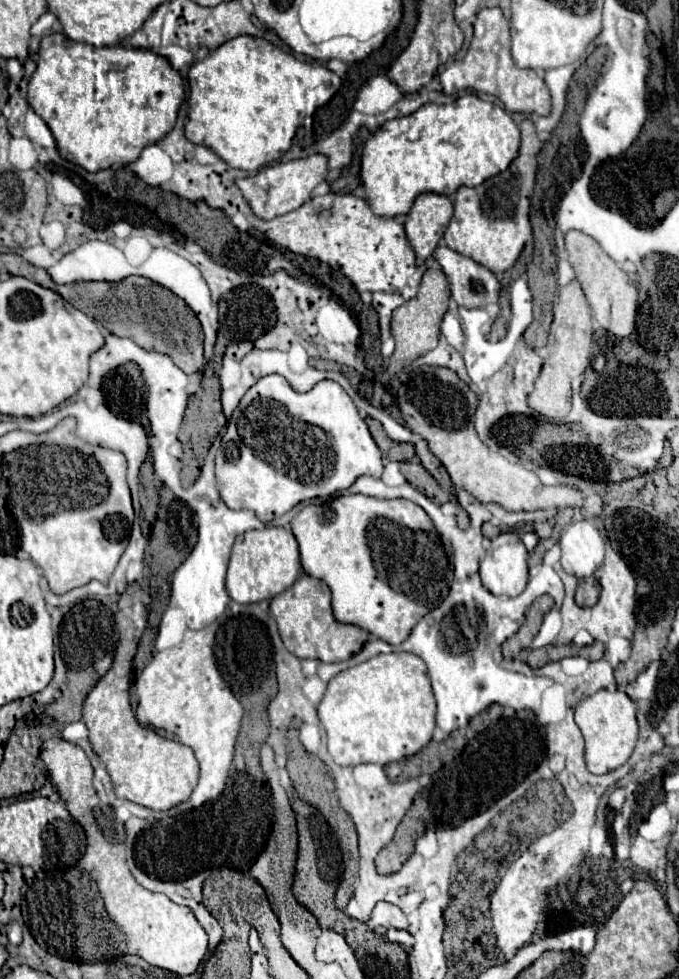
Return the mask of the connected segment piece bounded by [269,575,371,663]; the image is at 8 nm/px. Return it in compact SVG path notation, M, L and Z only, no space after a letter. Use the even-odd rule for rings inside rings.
M303 575L295 581L293 587L285 589L271 599L271 615L277 621L279 635L289 653L299 659L319 659L323 663L347 661L351 655L361 651L363 643L371 637L367 631L355 625L337 623L331 613L331 591L329 587L309 575Z

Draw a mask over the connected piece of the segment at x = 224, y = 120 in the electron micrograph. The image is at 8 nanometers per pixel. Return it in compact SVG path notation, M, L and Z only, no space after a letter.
M241 35L223 47L217 47L209 57L191 65L189 75L189 121L185 137L195 145L211 147L227 165L243 171L257 171L271 161L279 161L291 147L291 141L306 117L329 101L341 87L341 79L325 65L303 63L291 53L281 51L261 37Z

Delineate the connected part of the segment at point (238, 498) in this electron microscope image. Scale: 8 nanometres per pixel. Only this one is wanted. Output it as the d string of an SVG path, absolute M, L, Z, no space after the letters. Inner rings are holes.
M267 375L245 393L215 455L217 487L225 505L249 509L263 523L279 519L301 501L349 489L361 475L377 479L381 473L381 451L339 383L321 381L311 391L297 393L281 375Z

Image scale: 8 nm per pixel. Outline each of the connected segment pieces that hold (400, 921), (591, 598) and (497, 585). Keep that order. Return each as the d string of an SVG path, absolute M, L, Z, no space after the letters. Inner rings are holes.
M377 903L377 907L373 909L373 917L371 917L375 927L395 927L395 929L407 929L407 917L403 915L403 911L391 903Z
M585 583L583 589L577 589L577 595L575 595L575 601L579 605L593 605L599 597L599 583ZM591 587L597 587L597 589L591 589Z
M499 533L493 537L479 573L485 589L493 595L521 595L527 587L527 549L519 535Z

